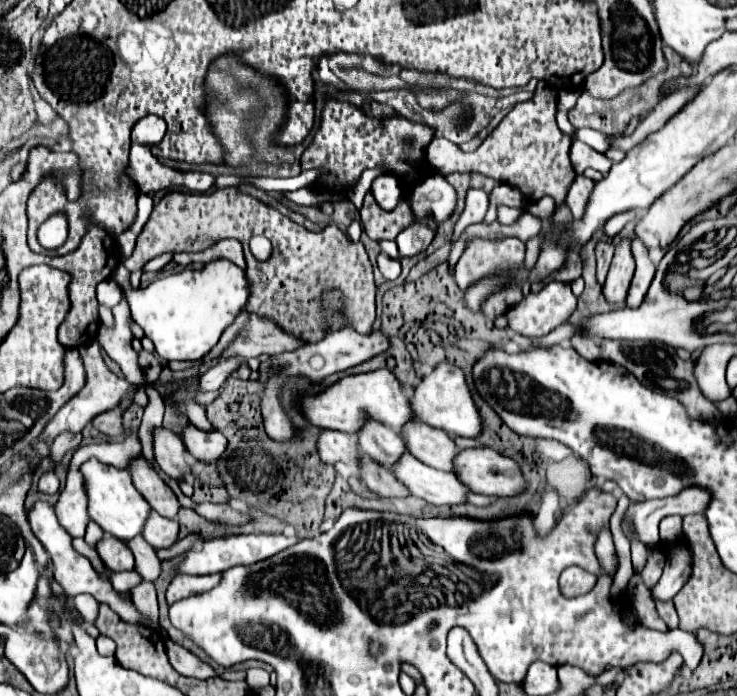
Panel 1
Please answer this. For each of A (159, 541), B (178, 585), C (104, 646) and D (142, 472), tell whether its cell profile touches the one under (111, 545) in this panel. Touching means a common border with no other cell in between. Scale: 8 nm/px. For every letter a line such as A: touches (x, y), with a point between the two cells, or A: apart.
A: apart
B: apart
C: apart
D: apart

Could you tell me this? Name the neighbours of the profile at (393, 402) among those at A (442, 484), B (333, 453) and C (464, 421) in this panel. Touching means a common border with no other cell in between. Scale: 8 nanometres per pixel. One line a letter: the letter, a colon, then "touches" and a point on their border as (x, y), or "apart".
A: apart
B: touches (337, 429)
C: touches (409, 405)

